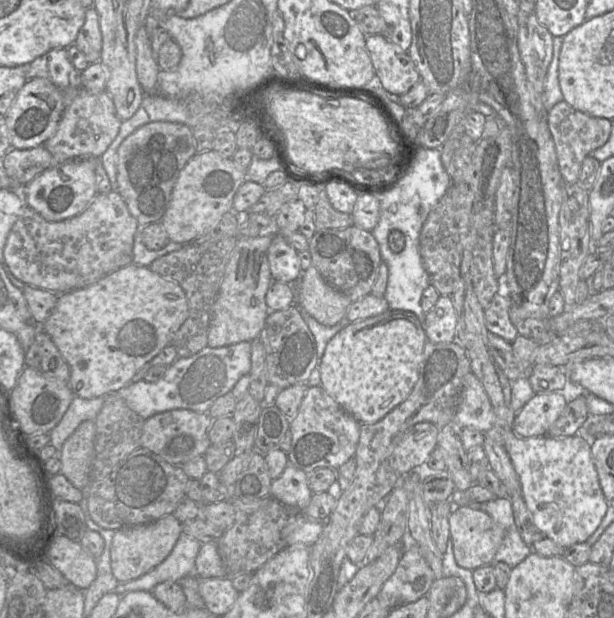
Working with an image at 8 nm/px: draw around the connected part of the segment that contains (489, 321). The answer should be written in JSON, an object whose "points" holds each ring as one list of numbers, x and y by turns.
{"points":[[499,290,485,309,485,326,487,330,512,344,518,335,509,316,511,301,506,290]]}

